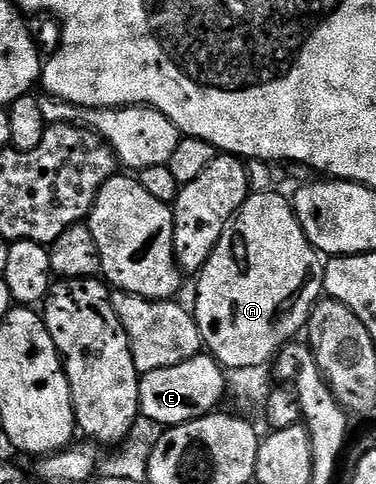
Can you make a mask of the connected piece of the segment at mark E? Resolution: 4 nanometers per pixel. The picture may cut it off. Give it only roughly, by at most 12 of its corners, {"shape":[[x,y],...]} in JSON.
{"shape":[[201,352],[140,379],[140,413],[160,428],[217,409],[226,371]]}

